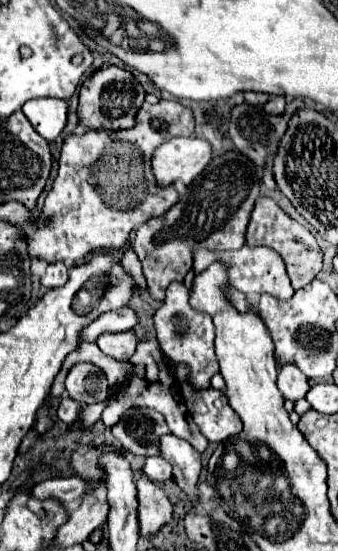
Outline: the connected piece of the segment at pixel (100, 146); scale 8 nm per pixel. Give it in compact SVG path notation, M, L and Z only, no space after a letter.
M159 100L157 104L143 102L135 116L135 126L131 130L87 130L85 134L69 134L63 142L59 174L53 182L53 188L47 196L45 208L41 216L35 220L35 232L27 236L29 258L45 260L45 262L71 262L79 264L93 252L113 252L121 250L129 242L129 232L135 226L151 220L153 216L165 214L173 202L177 202L177 192L173 186L159 186L151 172L153 150L157 150L171 136L193 136L195 120L193 112L175 102L175 100Z

